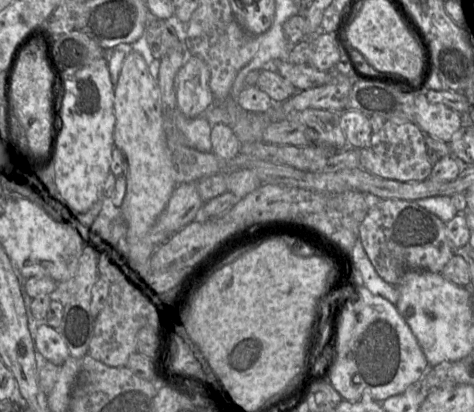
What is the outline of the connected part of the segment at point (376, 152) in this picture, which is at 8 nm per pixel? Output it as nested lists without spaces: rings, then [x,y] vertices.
[[[387,121],[381,130],[373,133],[369,144],[361,149],[361,167],[372,175],[400,182],[424,181],[430,177],[433,165],[427,155],[424,133],[413,121]]]

